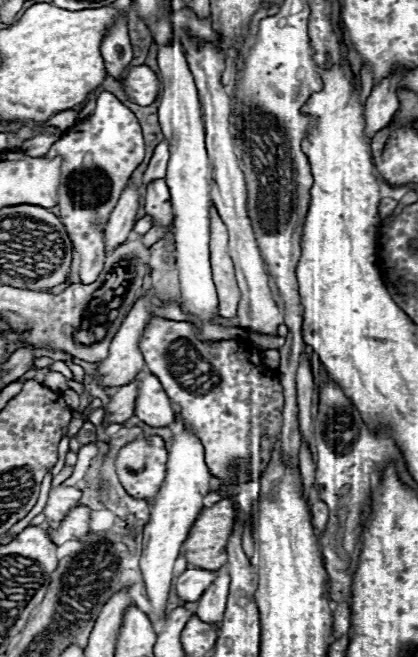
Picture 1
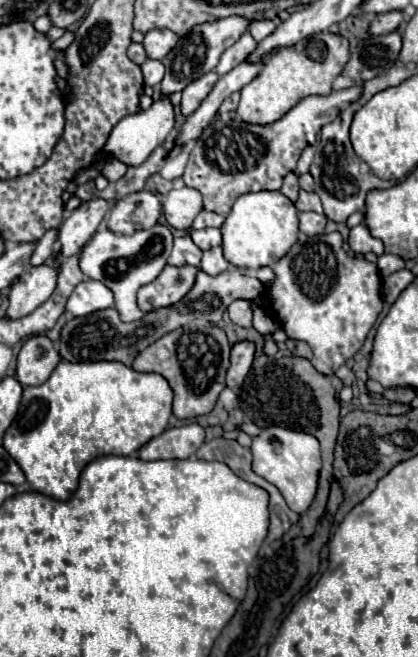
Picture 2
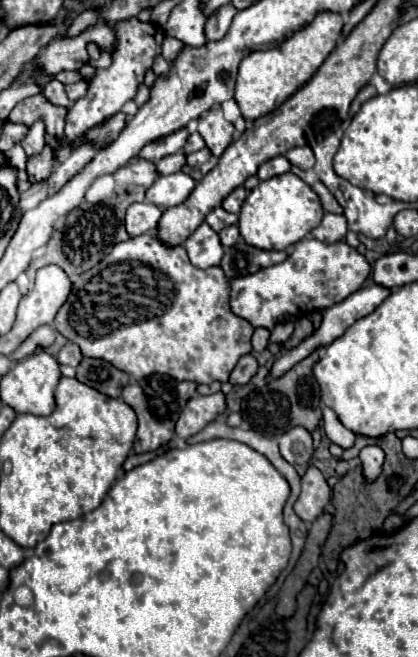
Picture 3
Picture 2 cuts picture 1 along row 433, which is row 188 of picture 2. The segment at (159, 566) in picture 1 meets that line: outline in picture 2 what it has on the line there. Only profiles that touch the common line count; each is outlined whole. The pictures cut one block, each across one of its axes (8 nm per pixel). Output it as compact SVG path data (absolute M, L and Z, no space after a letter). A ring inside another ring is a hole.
M174 188L164 198L164 218L176 230L188 230L200 210L202 194L194 188Z

